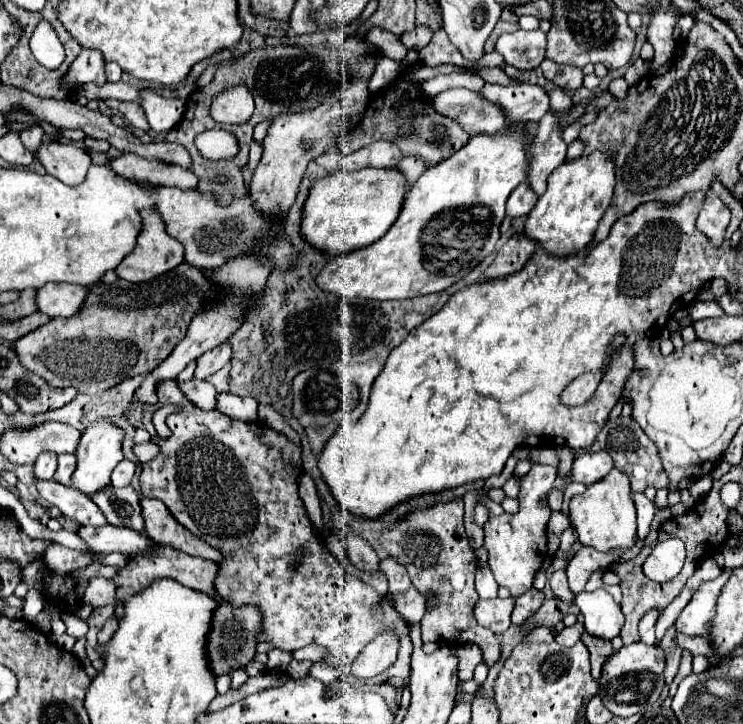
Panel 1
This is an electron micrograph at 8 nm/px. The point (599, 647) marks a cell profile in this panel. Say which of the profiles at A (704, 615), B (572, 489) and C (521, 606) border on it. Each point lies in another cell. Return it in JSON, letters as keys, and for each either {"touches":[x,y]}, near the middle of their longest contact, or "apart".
{"A":"apart","B":"apart","C":"apart"}

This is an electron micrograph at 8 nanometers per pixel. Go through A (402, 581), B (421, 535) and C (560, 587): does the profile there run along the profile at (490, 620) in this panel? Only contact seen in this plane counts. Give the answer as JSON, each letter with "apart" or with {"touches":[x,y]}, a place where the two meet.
{"A":"apart","B":{"touches":[478,623]},"C":"apart"}

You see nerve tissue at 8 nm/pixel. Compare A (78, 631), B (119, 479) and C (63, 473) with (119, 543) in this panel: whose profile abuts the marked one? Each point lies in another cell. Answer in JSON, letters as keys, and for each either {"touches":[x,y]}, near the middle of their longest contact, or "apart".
{"A":"apart","B":"apart","C":"apart"}

